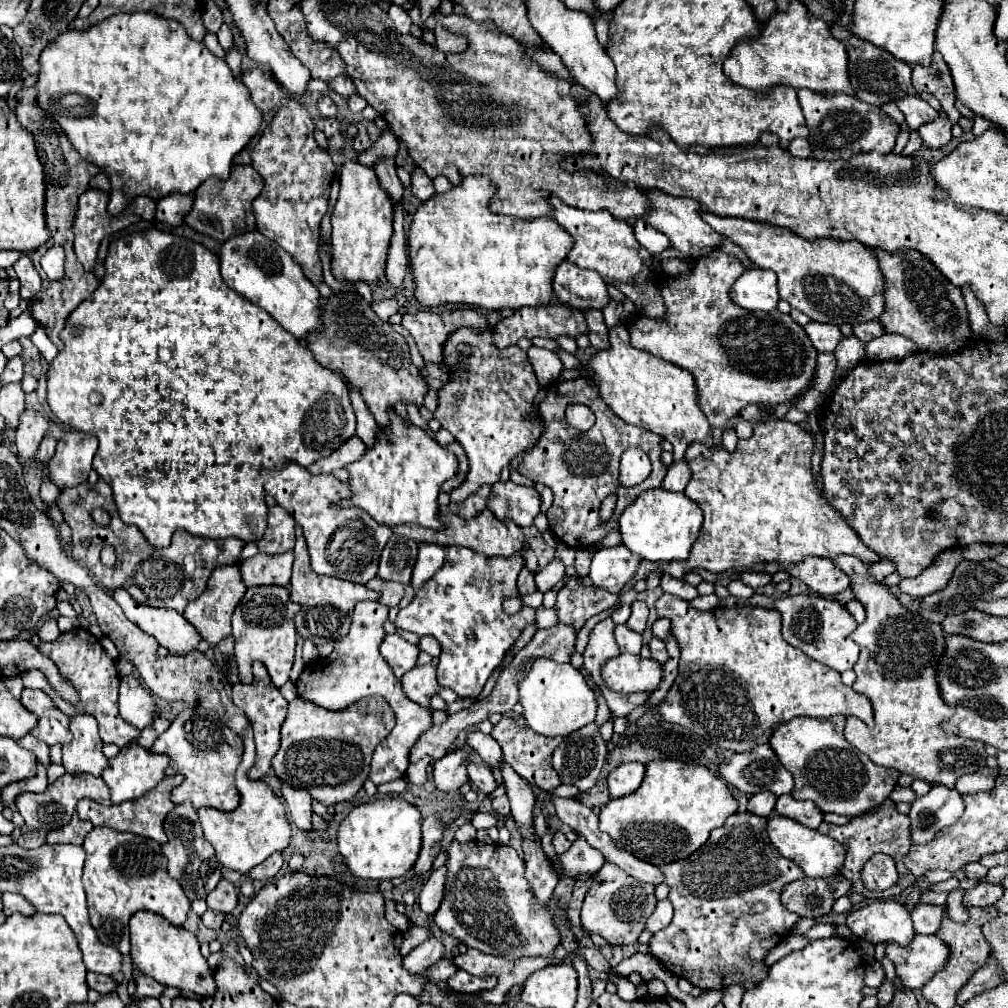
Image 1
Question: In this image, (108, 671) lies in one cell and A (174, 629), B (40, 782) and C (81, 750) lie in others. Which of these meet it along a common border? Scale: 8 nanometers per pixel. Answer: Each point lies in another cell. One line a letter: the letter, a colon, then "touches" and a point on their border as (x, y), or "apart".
A: apart
B: apart
C: touches (95, 720)

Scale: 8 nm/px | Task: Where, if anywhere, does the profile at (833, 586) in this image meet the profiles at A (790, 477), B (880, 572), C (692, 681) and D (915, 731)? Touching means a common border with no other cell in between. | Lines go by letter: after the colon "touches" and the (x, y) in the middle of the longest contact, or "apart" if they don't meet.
A: touches (800, 560)
B: apart
C: apart
D: touches (842, 571)

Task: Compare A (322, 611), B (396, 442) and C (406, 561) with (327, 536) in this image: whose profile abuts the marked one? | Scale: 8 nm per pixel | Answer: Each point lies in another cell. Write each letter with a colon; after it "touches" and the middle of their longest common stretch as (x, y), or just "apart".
A: touches (318, 572)
B: touches (373, 517)
C: touches (381, 553)

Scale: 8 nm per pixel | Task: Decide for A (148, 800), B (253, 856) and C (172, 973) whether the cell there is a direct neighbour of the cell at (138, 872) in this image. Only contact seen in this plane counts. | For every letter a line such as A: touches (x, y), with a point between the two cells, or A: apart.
A: touches (129, 832)
B: apart
C: touches (150, 911)

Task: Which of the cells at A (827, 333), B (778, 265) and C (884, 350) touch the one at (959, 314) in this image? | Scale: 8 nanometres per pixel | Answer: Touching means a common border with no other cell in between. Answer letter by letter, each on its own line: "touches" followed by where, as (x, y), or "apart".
A: apart
B: touches (883, 281)
C: touches (905, 336)

